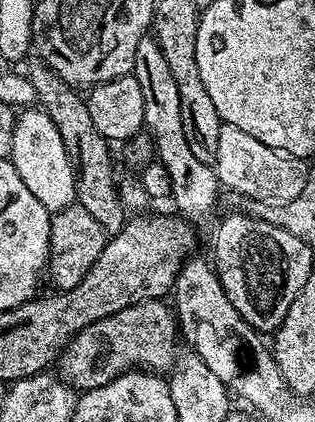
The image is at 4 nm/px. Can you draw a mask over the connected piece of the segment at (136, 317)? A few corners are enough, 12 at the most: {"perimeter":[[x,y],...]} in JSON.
{"perimeter":[[153,298],[88,324],[56,359],[85,392],[135,368],[165,375],[175,311]]}

